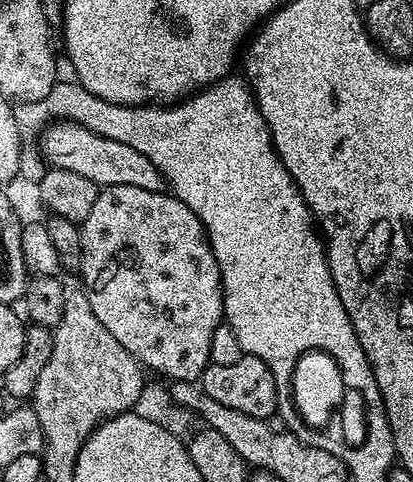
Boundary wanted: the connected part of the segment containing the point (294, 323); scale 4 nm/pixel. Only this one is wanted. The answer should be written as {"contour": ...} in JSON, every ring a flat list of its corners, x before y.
{"contour":[[226,77,220,79,217,83,210,83,209,86,194,91,192,95,182,98,180,101,170,102,168,105,142,105,140,107,128,107,111,101,103,101,103,97,95,97,95,93,87,93,87,89,83,89,81,84,76,81,70,81,70,83,58,81,54,83,51,93,47,93,47,97,43,97,34,103,16,104,17,124,22,136,29,137,33,134,36,136,42,128,54,121,78,123,103,137,111,137,111,141,123,141,123,145,131,145,131,149,143,153,143,157,147,157,147,161,151,161,151,165,155,165,155,169,159,169,159,173,163,173,168,190,176,195,179,201,183,201,187,205,187,209,191,209,191,213,195,213,195,217,199,217,211,249,215,253,215,261,221,270,221,288,223,289,223,305,225,306,224,322,228,323,229,328,235,333,235,338,239,340,242,352,259,357,259,361,263,361,267,365,267,369,271,369,271,377,275,377,279,419,285,422,282,424,292,431,295,437,299,437,305,443,314,443,317,447,323,447,326,446,327,436,321,432,321,423,325,423,325,415,329,415,329,407,325,407,325,403,329,403,329,399,321,399,321,395,317,395,317,391,329,391,329,387,317,387,317,383,305,383,305,379,301,379,301,383,296,383,295,375,309,375,309,371,295,371,296,367,309,367,309,363,299,363,298,359,313,359,313,363,317,363,317,359,321,359,321,363,329,363,329,355,337,355,337,363,341,363,341,371,345,371,345,383,349,383,349,387,357,387,357,391,361,391,361,395,365,395,365,399,369,399,369,411,364,418,369,421,384,420,385,406,381,400,371,365,363,353,363,345,359,345,359,337,351,325,351,317,347,313,347,309,343,309,343,301,339,299,339,293,335,289,335,281,331,277,329,261,325,258,325,244,315,226,313,214,309,212,309,207,301,196,301,190,297,188,297,183,291,177,291,173,287,173,283,161,278,157,277,151,273,147,273,138,269,132,269,126,263,117,263,113,257,107,257,100,254,99,248,82,241,77,233,78]]}

